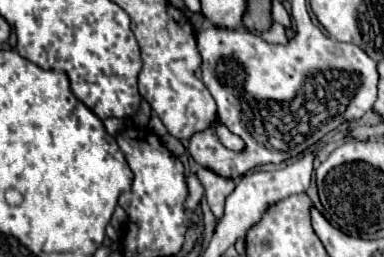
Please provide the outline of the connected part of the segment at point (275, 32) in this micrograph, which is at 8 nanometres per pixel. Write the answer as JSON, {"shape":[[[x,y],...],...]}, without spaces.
{"shape":[[[273,23],[273,27],[269,31],[265,31],[261,37],[267,43],[279,43],[279,45],[285,45],[287,43],[287,33],[285,33],[285,29],[279,23]]]}

